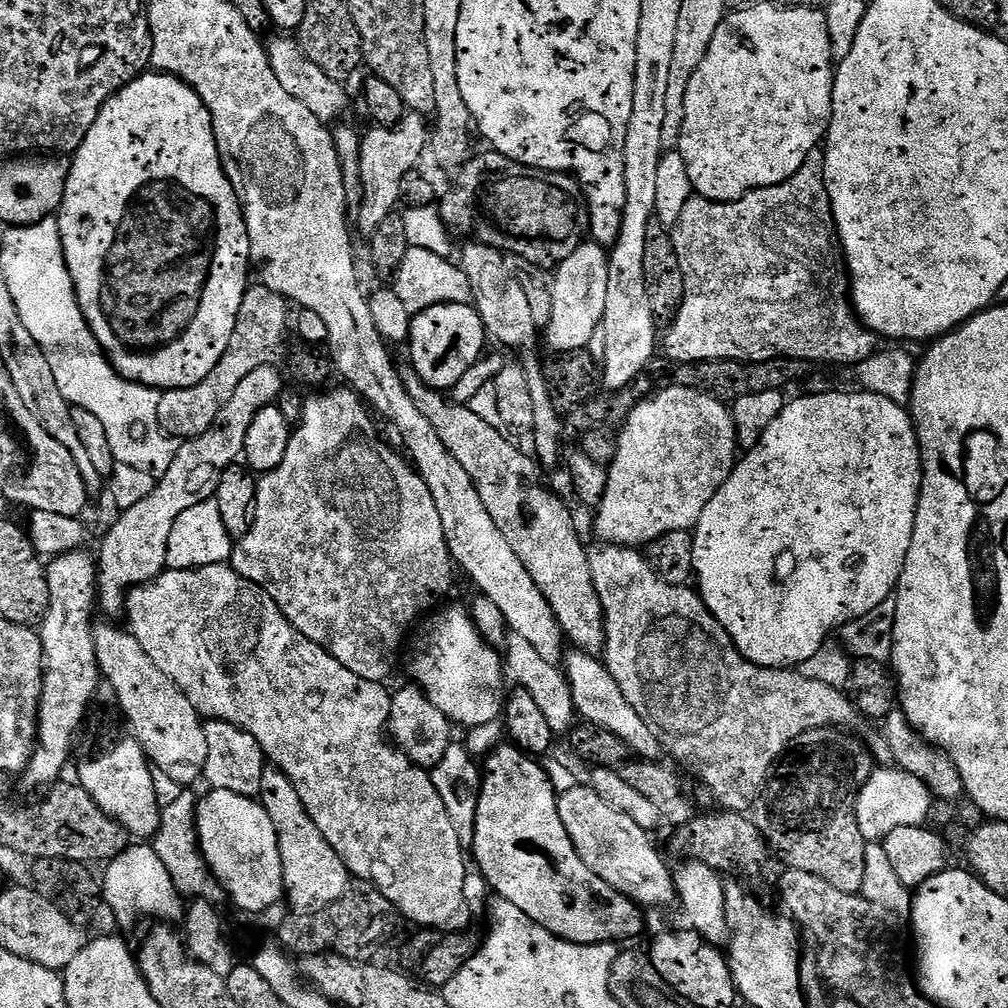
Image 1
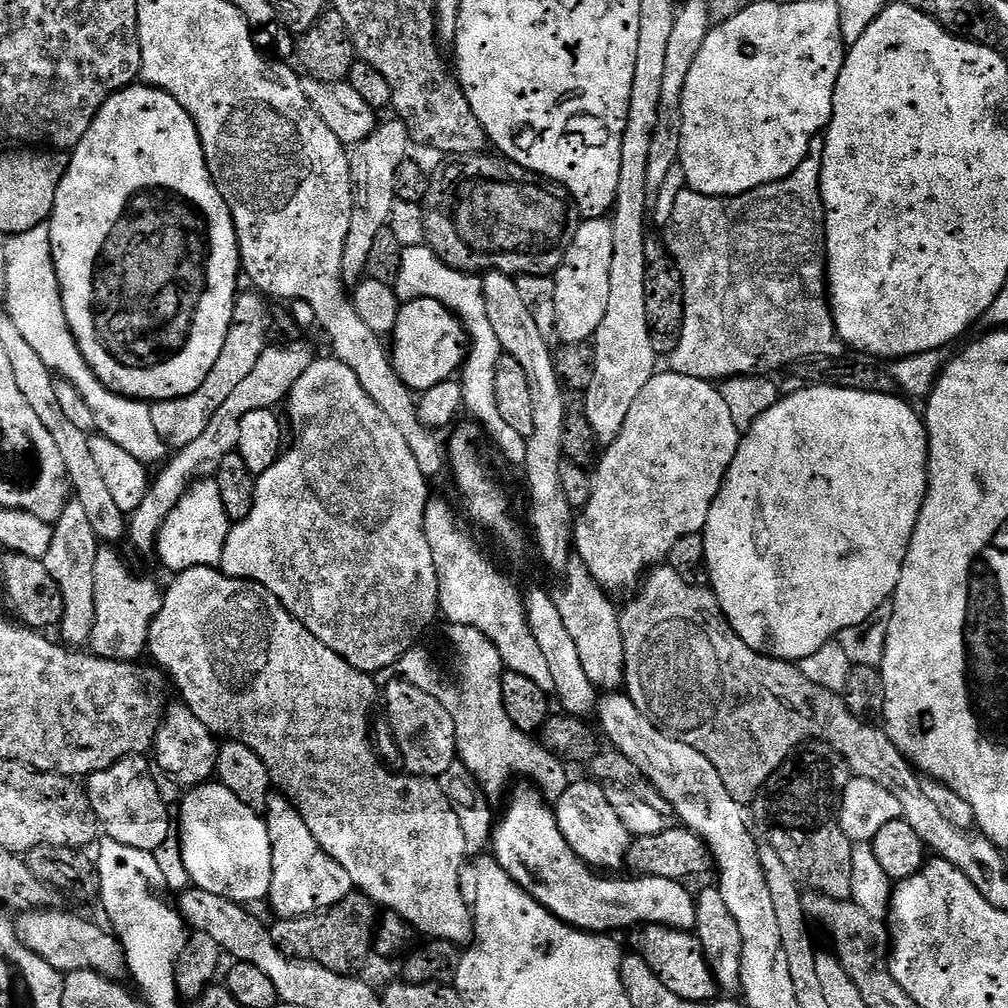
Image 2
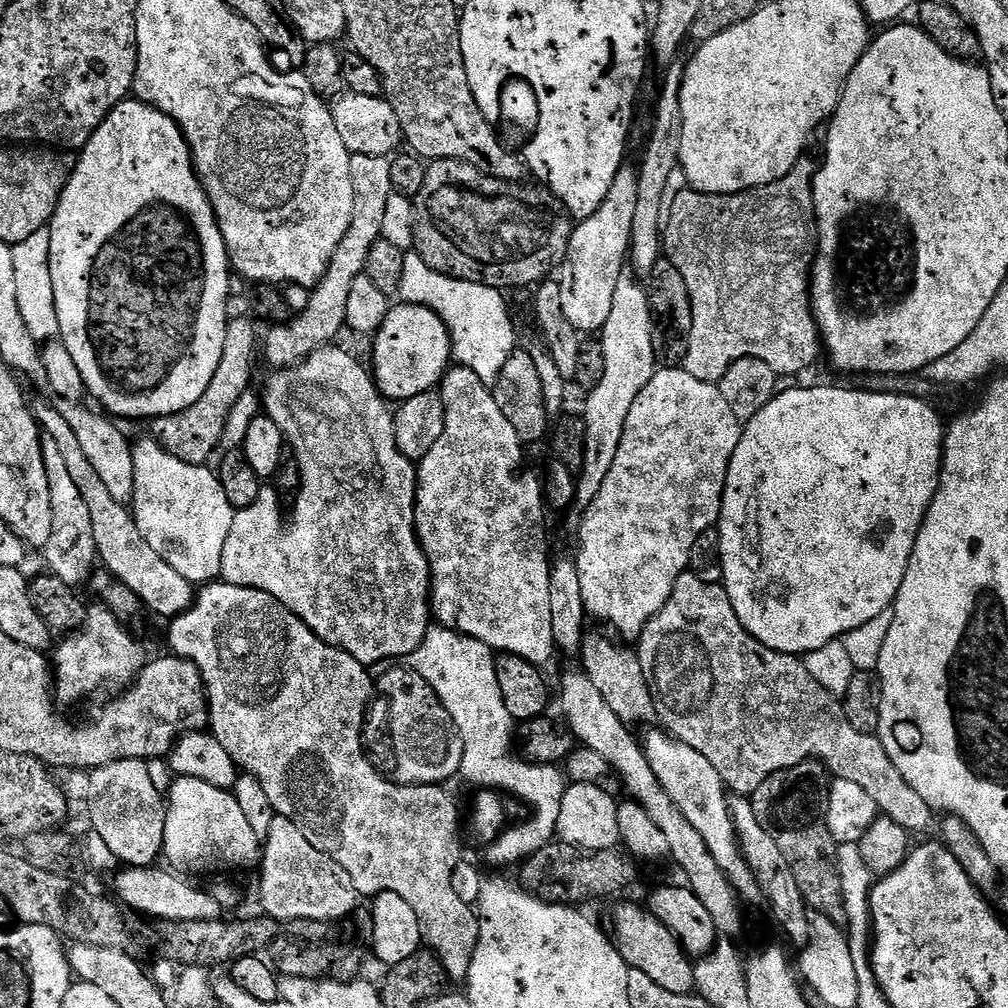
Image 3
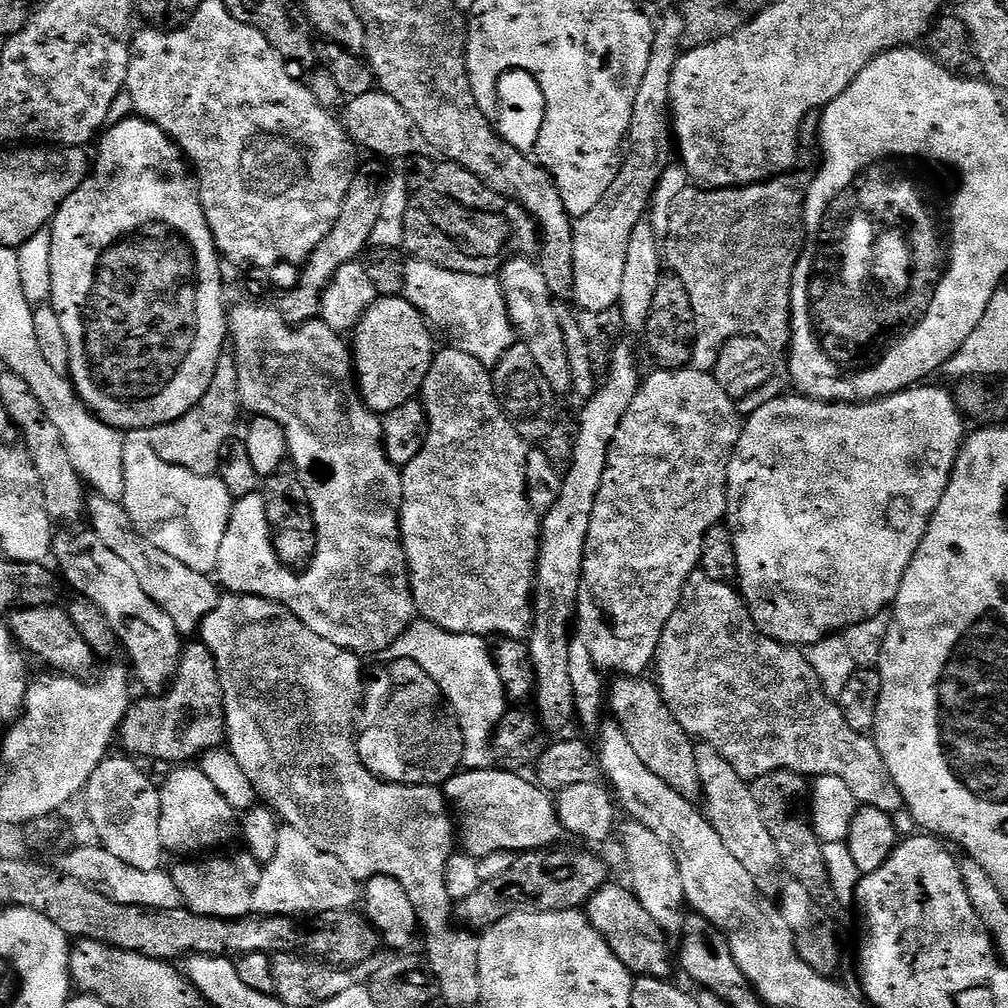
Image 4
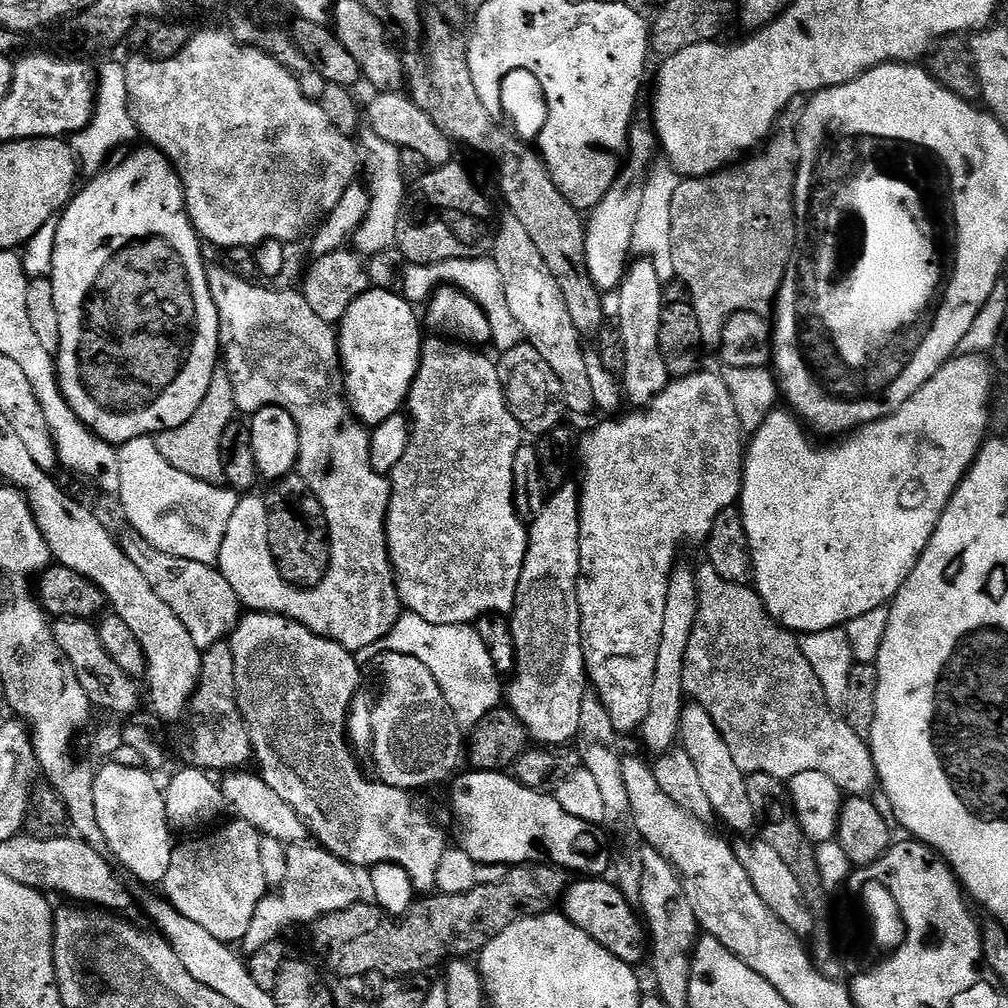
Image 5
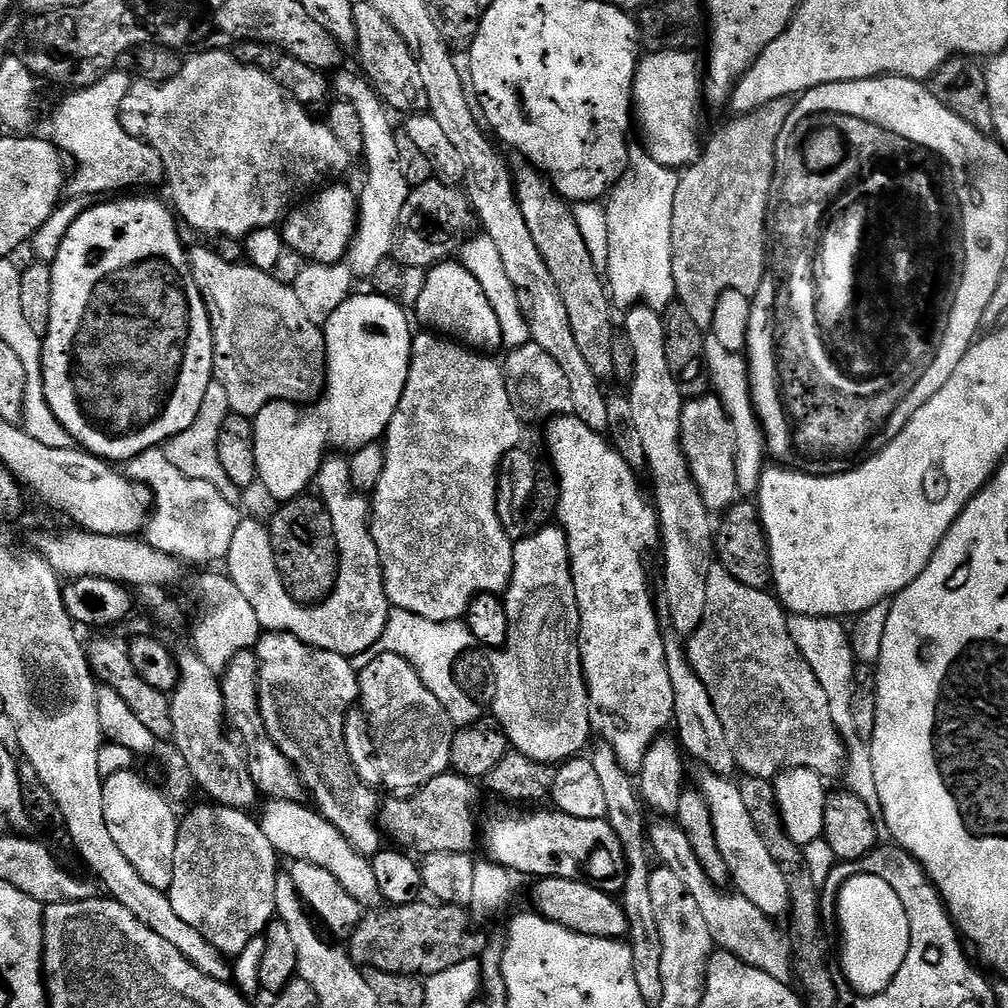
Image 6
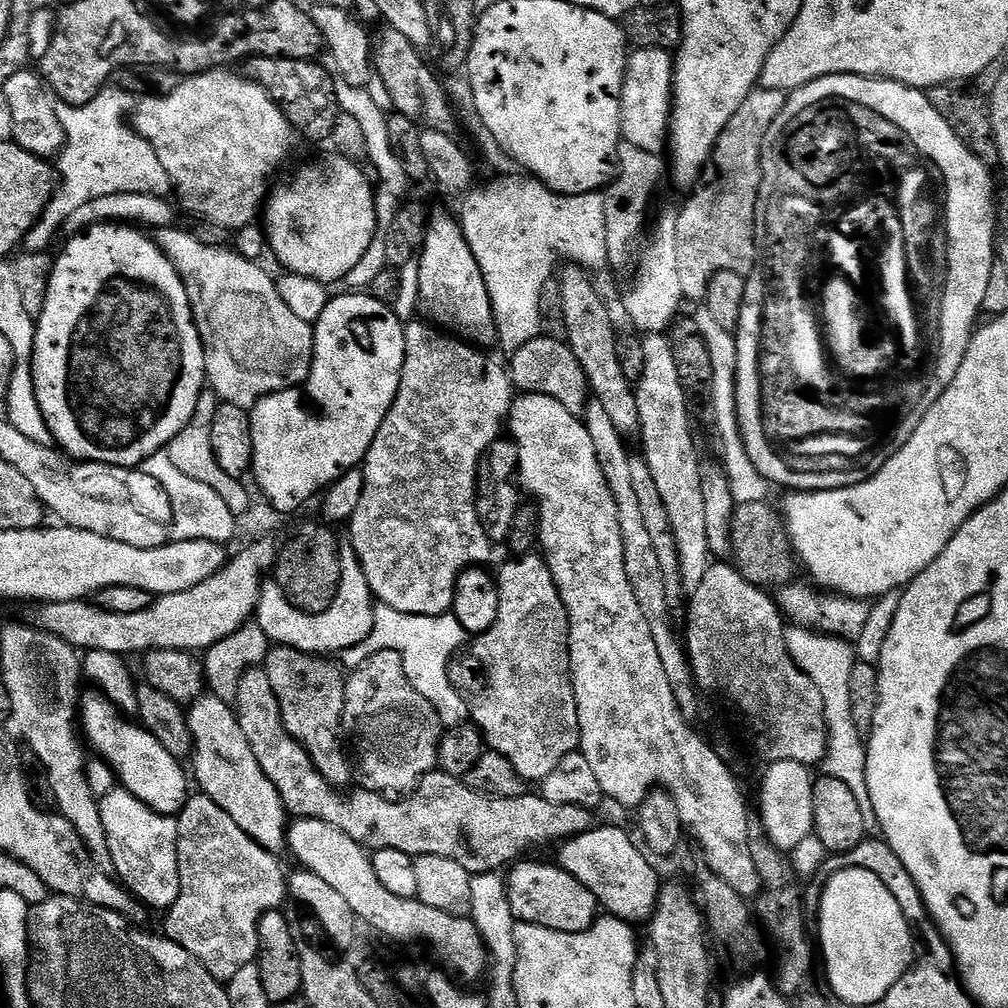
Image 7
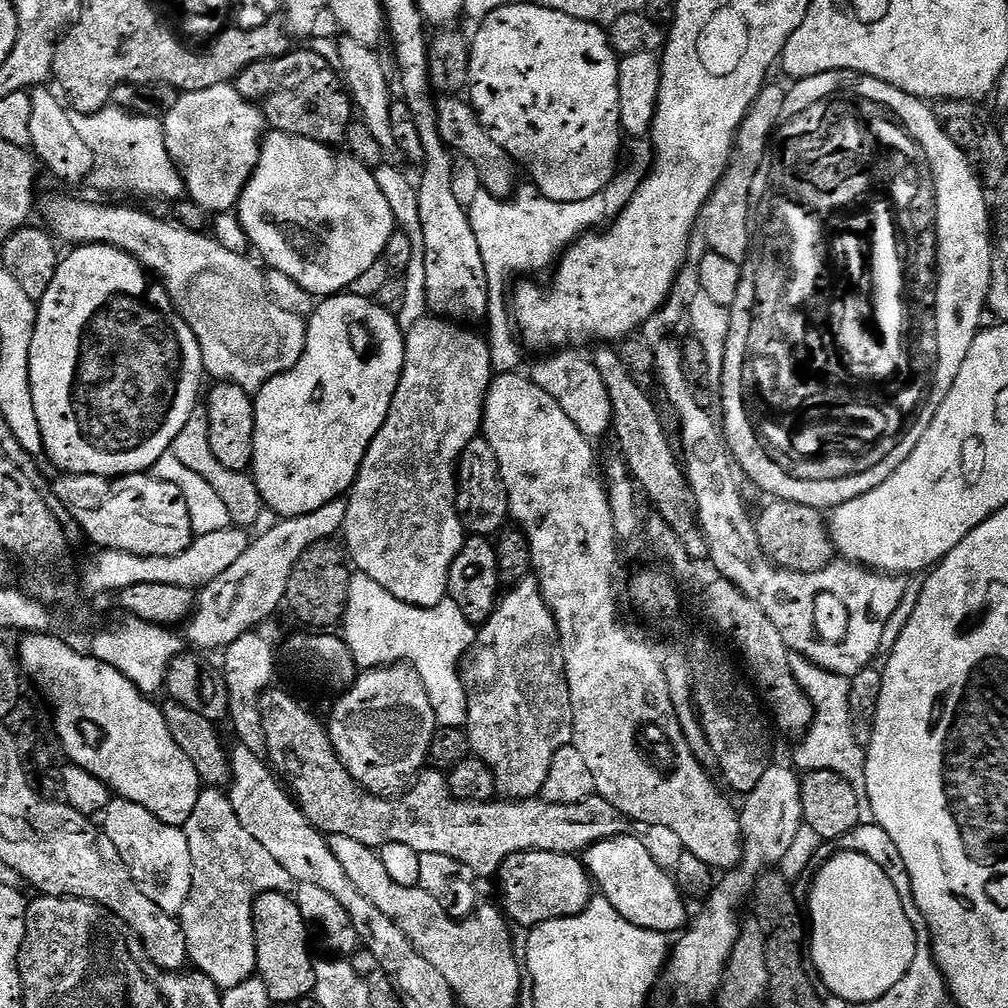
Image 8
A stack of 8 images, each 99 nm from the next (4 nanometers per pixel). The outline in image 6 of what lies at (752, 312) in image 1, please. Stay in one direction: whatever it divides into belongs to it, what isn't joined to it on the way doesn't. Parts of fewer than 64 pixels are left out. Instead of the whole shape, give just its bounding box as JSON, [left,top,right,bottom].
[673,99,792,329]

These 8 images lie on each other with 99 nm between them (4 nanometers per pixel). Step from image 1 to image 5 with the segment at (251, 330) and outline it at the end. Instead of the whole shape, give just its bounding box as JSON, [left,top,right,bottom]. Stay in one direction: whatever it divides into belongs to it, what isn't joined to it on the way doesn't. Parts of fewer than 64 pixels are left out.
[154,367,237,484]

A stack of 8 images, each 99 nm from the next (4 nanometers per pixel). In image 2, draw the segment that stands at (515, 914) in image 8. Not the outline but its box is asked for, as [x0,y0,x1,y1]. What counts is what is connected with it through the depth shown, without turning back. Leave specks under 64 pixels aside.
[639,924,718,1005]

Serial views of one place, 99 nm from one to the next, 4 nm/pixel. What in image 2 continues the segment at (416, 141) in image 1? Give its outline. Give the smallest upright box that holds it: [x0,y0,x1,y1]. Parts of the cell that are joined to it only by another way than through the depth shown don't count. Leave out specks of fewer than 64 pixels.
[342,118,410,286]

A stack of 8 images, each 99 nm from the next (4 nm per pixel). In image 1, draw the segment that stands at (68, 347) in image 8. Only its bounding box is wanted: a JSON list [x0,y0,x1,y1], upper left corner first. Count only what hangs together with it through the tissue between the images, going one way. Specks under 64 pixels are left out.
[58,70,252,390]

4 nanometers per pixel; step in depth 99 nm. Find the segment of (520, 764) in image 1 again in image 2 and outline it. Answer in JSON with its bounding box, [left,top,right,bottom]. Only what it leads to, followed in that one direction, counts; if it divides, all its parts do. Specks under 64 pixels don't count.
[491,784,696,934]

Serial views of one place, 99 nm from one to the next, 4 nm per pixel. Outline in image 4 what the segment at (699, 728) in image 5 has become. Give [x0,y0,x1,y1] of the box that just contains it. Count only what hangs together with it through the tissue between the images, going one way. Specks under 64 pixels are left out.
[696,744,782,898]

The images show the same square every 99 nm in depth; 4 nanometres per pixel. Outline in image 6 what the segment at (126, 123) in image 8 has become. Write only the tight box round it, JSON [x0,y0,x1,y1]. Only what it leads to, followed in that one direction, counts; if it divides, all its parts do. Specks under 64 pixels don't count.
[52,70,164,198]

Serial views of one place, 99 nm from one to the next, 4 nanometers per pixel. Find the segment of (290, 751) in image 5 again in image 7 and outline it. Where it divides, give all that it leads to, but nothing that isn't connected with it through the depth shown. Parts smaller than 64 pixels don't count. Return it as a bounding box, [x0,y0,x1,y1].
[266,646,354,786]

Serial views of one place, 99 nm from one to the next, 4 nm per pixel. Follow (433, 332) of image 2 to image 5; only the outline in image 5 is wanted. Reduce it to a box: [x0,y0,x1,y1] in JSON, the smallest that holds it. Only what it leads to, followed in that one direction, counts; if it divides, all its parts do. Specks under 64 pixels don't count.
[339,288,422,426]

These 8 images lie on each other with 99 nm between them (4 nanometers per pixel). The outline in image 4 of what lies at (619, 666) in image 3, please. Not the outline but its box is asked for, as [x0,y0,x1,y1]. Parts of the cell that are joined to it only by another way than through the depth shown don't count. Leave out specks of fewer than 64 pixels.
[606,678,702,801]

